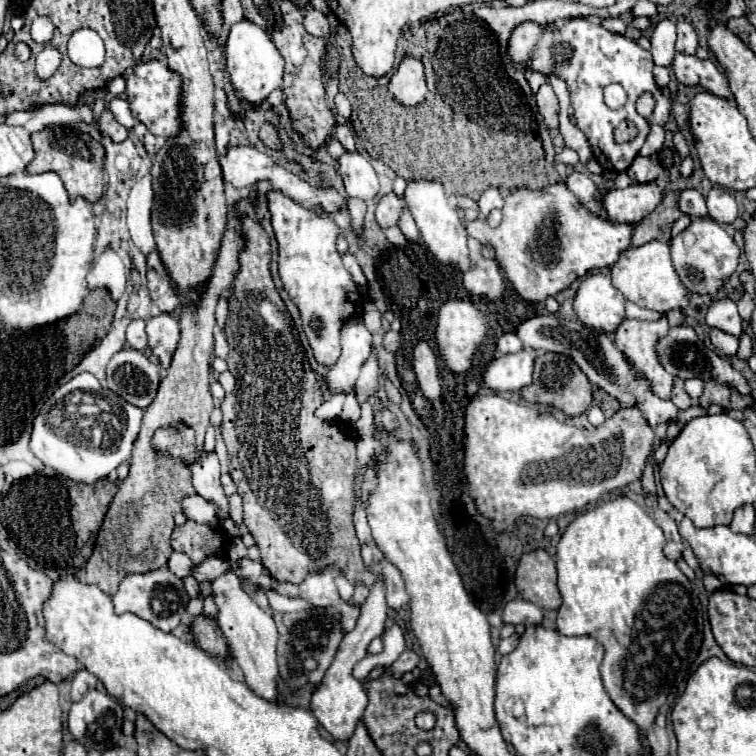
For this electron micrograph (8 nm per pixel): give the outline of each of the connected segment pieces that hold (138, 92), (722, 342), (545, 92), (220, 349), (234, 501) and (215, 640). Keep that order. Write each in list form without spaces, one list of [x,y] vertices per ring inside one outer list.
[[[150,60],[146,64],[138,64],[132,74],[126,76],[126,94],[130,94],[130,110],[134,118],[142,120],[142,124],[154,136],[176,136],[180,128],[178,112],[180,112],[180,76],[170,72],[166,64],[158,60]]]
[[[712,328],[710,330],[710,342],[718,350],[718,354],[722,354],[722,356],[736,356],[736,352],[738,352],[738,338],[730,336],[722,330]]]
[[[542,84],[540,90],[536,92],[536,104],[538,104],[538,110],[542,112],[542,118],[546,120],[548,128],[558,128],[558,98],[552,90],[550,84]]]
[[[220,326],[214,328],[214,354],[220,356],[220,358],[228,356],[228,342],[226,342],[224,330]]]
[[[240,494],[230,496],[230,518],[236,520],[238,524],[242,522],[242,498],[240,498]]]
[[[198,616],[198,618],[192,622],[192,632],[196,634],[198,644],[200,644],[202,650],[206,650],[208,654],[218,656],[218,658],[226,658],[226,656],[228,656],[226,642],[224,642],[224,638],[220,636],[220,632],[216,630],[216,624],[214,624],[212,618]]]

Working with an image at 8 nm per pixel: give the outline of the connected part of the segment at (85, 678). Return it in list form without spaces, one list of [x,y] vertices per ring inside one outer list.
[[[80,670],[76,672],[76,676],[72,678],[72,690],[70,690],[70,698],[72,700],[80,700],[90,688],[96,686],[96,676],[92,676],[88,670]]]

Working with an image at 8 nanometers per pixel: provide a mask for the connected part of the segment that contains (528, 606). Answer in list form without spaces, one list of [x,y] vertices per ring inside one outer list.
[[[516,598],[516,600],[508,602],[504,606],[504,612],[502,612],[504,624],[514,624],[514,626],[516,624],[526,624],[526,626],[540,624],[542,616],[544,614],[536,604],[528,602],[528,600],[522,600],[522,598]]]

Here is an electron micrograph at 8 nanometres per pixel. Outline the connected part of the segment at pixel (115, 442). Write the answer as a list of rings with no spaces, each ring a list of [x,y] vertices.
[[[84,372],[56,388],[46,400],[46,412],[42,410],[32,424],[30,450],[44,466],[54,468],[58,474],[76,482],[94,484],[130,458],[140,422],[140,408],[128,404],[112,390],[102,388],[92,374]]]

